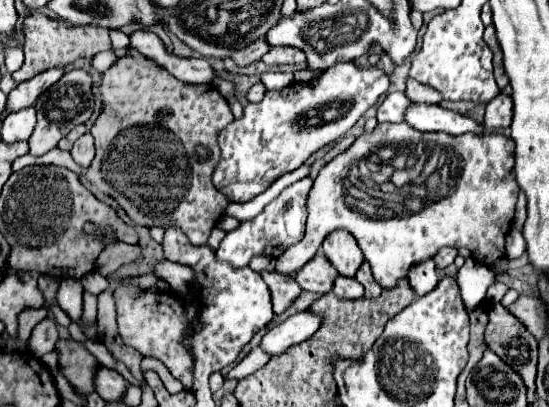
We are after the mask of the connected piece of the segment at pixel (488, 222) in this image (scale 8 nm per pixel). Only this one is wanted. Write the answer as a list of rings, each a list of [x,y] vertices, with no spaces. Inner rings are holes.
[[[406,122],[378,124],[372,132],[364,132],[354,142],[354,146],[338,154],[332,162],[328,162],[320,170],[306,202],[308,208],[306,234],[298,244],[290,246],[276,260],[276,272],[282,274],[298,272],[308,260],[314,258],[324,238],[334,228],[344,228],[356,238],[360,250],[364,252],[364,258],[372,266],[374,278],[382,288],[394,288],[398,280],[408,274],[410,266],[432,258],[438,252],[438,248],[444,246],[454,246],[454,248],[466,246],[472,252],[474,260],[492,266],[496,260],[504,258],[506,254],[504,236],[510,230],[519,191],[520,188],[514,180],[514,142],[502,134],[462,134],[462,136],[448,136],[444,132],[422,134],[410,128]],[[400,142],[440,144],[444,148],[448,170],[452,170],[450,174],[456,174],[452,192],[440,198],[438,202],[432,202],[422,210],[404,218],[368,218],[366,214],[348,208],[344,200],[346,194],[344,180],[350,168],[356,166],[362,158],[366,158],[370,152]]]

